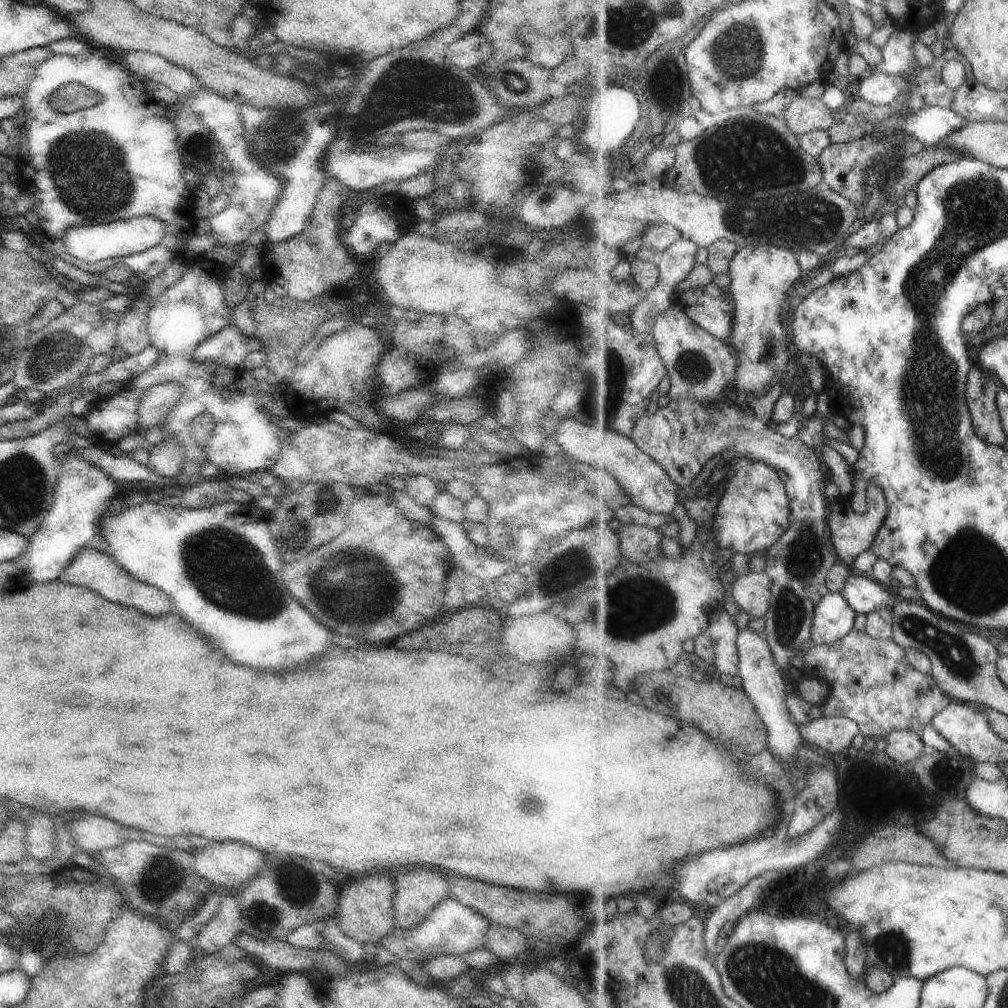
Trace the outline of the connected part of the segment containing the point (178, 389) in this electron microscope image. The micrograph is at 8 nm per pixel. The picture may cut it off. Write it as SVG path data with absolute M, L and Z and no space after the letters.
M167 382L149 388L139 404L137 433L145 438L144 430L159 427L164 429L167 416L182 396L182 386L178 382Z

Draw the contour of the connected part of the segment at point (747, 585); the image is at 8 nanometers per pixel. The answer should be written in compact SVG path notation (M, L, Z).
M752 572L733 584L732 596L741 607L743 617L767 616L771 607L774 580L765 572Z

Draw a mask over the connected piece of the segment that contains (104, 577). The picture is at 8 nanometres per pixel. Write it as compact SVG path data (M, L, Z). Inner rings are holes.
M92 545L82 548L82 550L74 556L74 560L70 562L70 566L68 566L66 570L62 570L59 579L66 584L85 586L90 590L94 590L94 592L98 592L102 598L106 598L106 600L110 602L135 608L152 618L160 618L165 614L174 612L174 602L164 590L140 582L137 578L128 574L127 570L120 568L120 564L107 552L98 551L93 548Z

